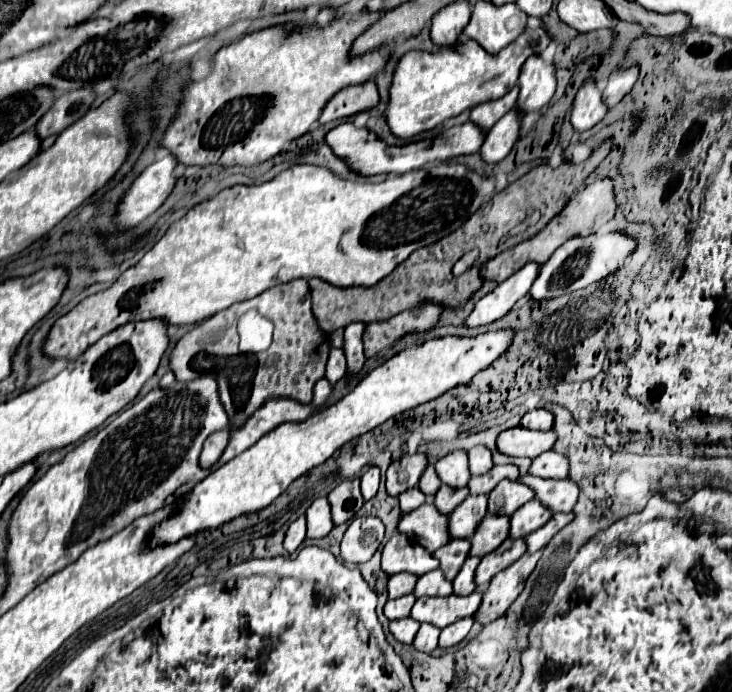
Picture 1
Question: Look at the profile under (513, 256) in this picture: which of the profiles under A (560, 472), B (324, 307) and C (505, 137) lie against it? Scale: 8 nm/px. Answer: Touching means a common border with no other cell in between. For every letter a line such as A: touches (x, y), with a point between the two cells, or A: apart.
A: apart
B: touches (520, 242)
C: apart

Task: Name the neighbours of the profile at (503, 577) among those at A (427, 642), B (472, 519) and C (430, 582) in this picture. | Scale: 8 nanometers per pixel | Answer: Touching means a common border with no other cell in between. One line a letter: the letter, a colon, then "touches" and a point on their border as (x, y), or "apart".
A: apart
B: apart
C: apart

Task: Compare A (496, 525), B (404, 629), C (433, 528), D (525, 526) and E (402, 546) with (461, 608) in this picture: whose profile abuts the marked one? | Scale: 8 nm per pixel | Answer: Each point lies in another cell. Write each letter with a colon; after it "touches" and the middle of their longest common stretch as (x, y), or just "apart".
A: apart
B: touches (415, 619)
C: apart
D: apart
E: apart

